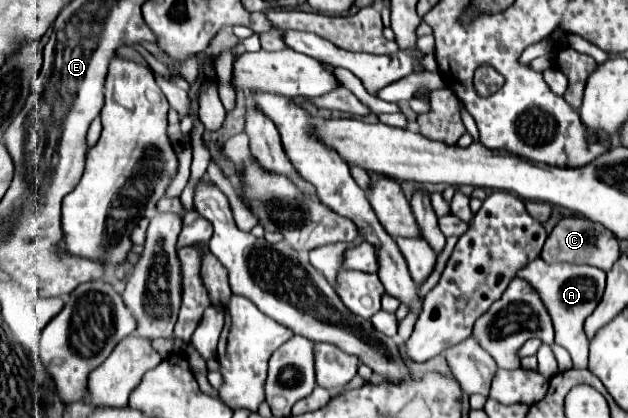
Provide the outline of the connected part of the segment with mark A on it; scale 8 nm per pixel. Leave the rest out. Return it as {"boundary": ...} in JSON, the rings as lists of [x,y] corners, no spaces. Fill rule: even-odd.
{"boundary":[[[537,258],[525,268],[521,268],[517,276],[527,280],[537,290],[541,302],[545,304],[553,320],[555,344],[563,346],[571,354],[571,358],[575,360],[575,368],[587,368],[589,342],[583,332],[583,322],[601,302],[601,296],[605,290],[605,272],[593,266],[581,266],[581,264],[569,264],[569,262],[547,264],[543,258]]]}

